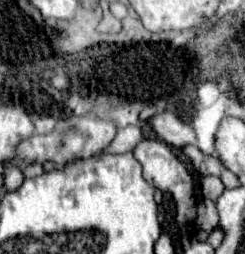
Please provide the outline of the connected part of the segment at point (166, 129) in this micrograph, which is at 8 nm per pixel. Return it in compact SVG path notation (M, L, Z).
M164 111L164 113L158 113L150 119L150 125L152 129L156 131L158 139L166 141L168 145L172 147L178 147L178 149L184 149L186 145L192 145L196 141L196 133L190 125L186 125L184 121L180 121L174 113L170 111Z

